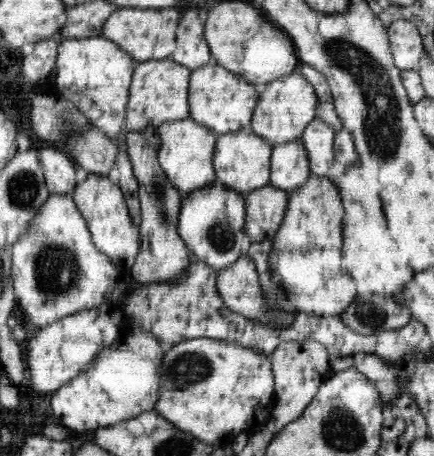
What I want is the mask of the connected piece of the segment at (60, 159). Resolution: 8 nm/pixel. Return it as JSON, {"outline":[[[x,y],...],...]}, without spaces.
{"outline":[[[49,147],[38,153],[39,165],[50,194],[72,194],[77,185],[75,177],[77,166],[74,166],[74,162],[66,156],[65,151]]]}

